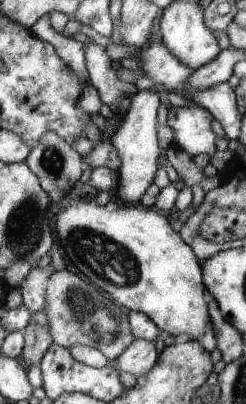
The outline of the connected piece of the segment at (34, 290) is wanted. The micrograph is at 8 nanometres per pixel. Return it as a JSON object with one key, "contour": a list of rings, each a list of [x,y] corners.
{"contour":[[[51,265],[47,266],[46,269],[37,267],[31,268],[27,277],[23,280],[20,287],[22,303],[29,309],[31,315],[37,313],[37,311],[46,303],[46,283],[49,281],[49,277],[55,272],[55,268]]]}

